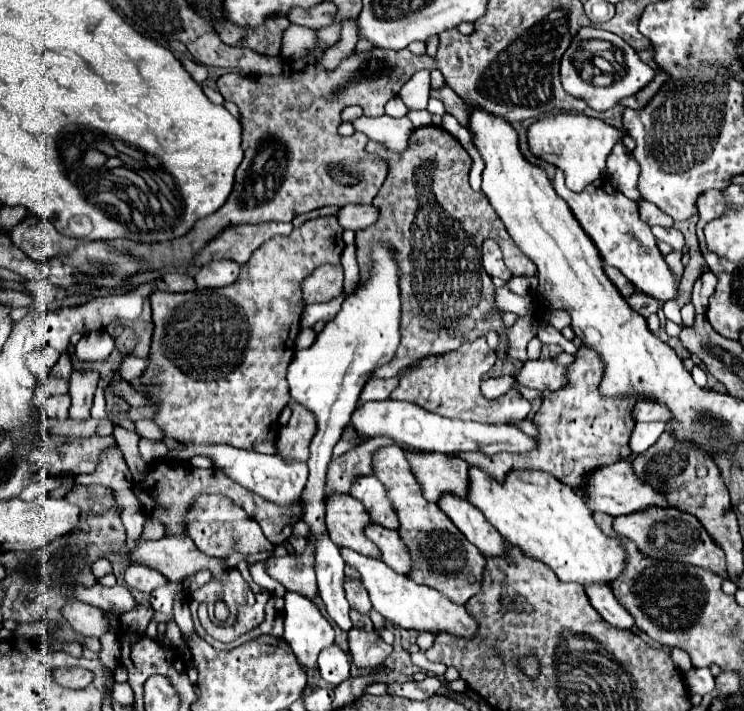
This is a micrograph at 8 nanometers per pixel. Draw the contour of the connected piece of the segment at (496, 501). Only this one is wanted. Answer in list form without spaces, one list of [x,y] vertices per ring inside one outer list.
[[[473,465],[473,467],[469,467],[467,501],[473,503],[507,541],[521,547],[525,555],[549,565],[561,581],[577,581],[581,585],[611,583],[623,571],[623,547],[621,547],[619,539],[607,537],[595,525],[591,511],[587,509],[583,499],[577,495],[577,491],[573,487],[567,487],[565,483],[553,479],[549,473],[541,473],[535,469],[513,469],[505,475],[505,481],[499,483],[493,477],[489,477],[483,469]]]

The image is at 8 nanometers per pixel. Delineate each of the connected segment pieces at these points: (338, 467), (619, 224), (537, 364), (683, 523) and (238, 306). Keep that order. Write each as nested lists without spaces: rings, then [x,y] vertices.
[[[367,439],[363,445],[353,447],[339,459],[333,459],[327,469],[327,493],[341,491],[349,493],[349,485],[357,475],[371,475],[371,455],[375,449],[389,445],[393,441],[381,439]]]
[[[555,169],[553,189],[557,191],[557,195],[561,199],[565,199],[565,203],[571,207],[571,211],[577,217],[577,221],[581,223],[581,227],[593,239],[605,265],[617,267],[639,291],[643,291],[659,301],[675,299],[675,295],[677,295],[675,277],[669,271],[663,255],[657,249],[651,227],[639,219],[635,201],[617,193],[613,189],[613,185],[603,177],[589,183],[581,193],[573,193],[571,189],[567,189],[565,175],[561,173],[561,169]]]
[[[537,359],[537,361],[525,361],[515,371],[515,381],[539,391],[557,391],[565,385],[565,367],[559,367],[551,363],[549,359]]]
[[[675,507],[669,509],[641,509],[641,513],[629,513],[613,519],[613,531],[619,537],[627,537],[633,541],[639,549],[639,553],[645,553],[645,557],[653,557],[659,561],[681,561],[695,567],[711,569],[713,573],[727,577],[725,569],[725,555],[719,549],[719,545],[713,543],[709,533],[703,529],[703,525],[697,521],[697,517],[683,513]]]
[[[317,217],[311,219],[307,223],[303,223],[299,229],[293,229],[287,237],[273,237],[269,241],[265,241],[259,249],[253,251],[251,259],[241,267],[241,273],[237,277],[237,281],[233,285],[227,287],[219,287],[219,289],[195,289],[195,291],[187,291],[187,293],[165,293],[165,291],[153,291],[149,295],[151,301],[151,309],[153,309],[153,339],[151,339],[151,351],[149,351],[149,361],[147,361],[147,369],[141,373],[139,377],[139,385],[135,385],[135,389],[139,389],[149,401],[153,401],[153,421],[161,427],[165,437],[171,437],[175,441],[185,441],[189,443],[227,443],[233,447],[241,447],[241,449],[249,449],[249,451],[257,451],[257,453],[275,453],[275,439],[279,433],[279,413],[283,411],[283,407],[289,401],[289,387],[287,387],[287,365],[293,359],[295,353],[295,339],[299,333],[299,319],[303,313],[303,297],[301,297],[301,281],[313,273],[317,267],[321,265],[339,265],[339,257],[345,249],[345,243],[341,239],[343,235],[343,227],[339,225],[337,217]]]

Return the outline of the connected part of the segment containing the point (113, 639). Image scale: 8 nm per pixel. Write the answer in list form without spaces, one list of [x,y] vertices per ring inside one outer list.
[[[111,631],[101,635],[101,661],[111,671],[119,663],[119,641],[117,641],[117,635]]]

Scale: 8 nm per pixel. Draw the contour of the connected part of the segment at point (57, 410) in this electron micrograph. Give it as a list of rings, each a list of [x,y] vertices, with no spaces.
[[[51,395],[45,403],[45,417],[69,417],[69,397],[67,395]]]

